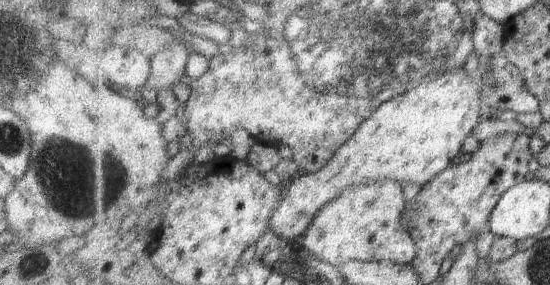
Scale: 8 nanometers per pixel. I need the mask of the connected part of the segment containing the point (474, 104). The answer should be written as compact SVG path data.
M465 68L455 72L445 72L443 76L435 77L421 83L421 86L397 96L395 100L386 101L385 106L380 106L373 117L369 117L358 127L357 133L345 142L344 146L323 166L319 171L311 171L299 175L287 184L283 202L279 210L271 216L271 229L279 237L289 241L299 241L309 230L317 214L329 204L337 200L343 192L351 186L369 186L373 182L391 178L400 185L419 184L421 186L432 182L439 174L445 172L461 153L463 142L474 135L476 127L482 122L481 88L476 74L467 74Z

